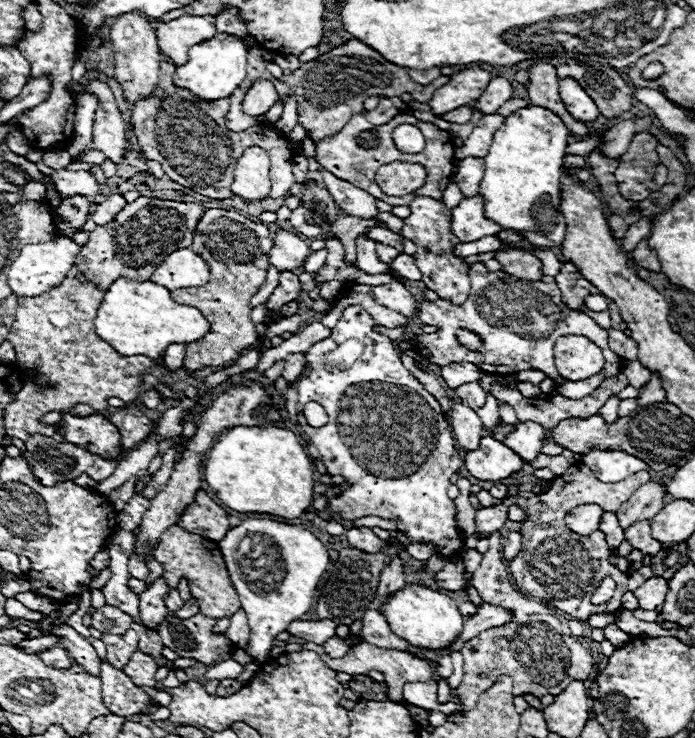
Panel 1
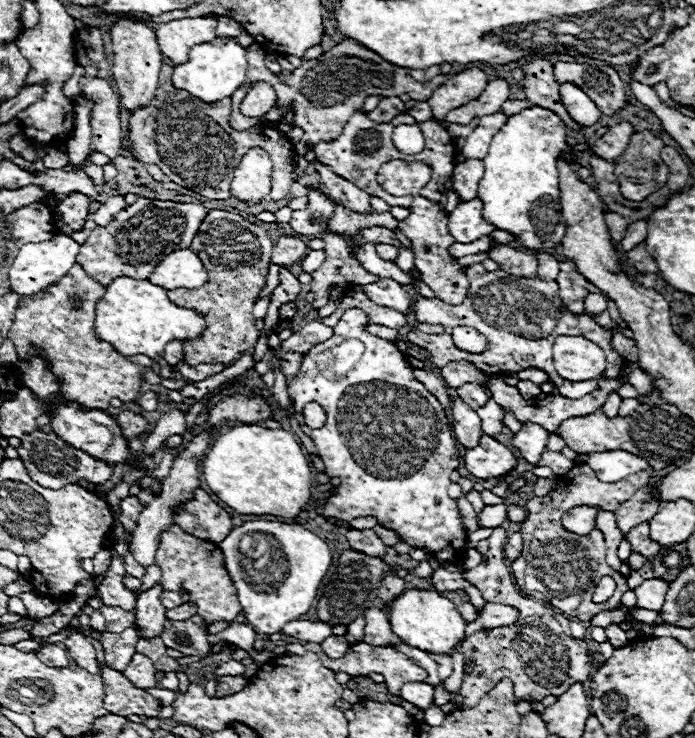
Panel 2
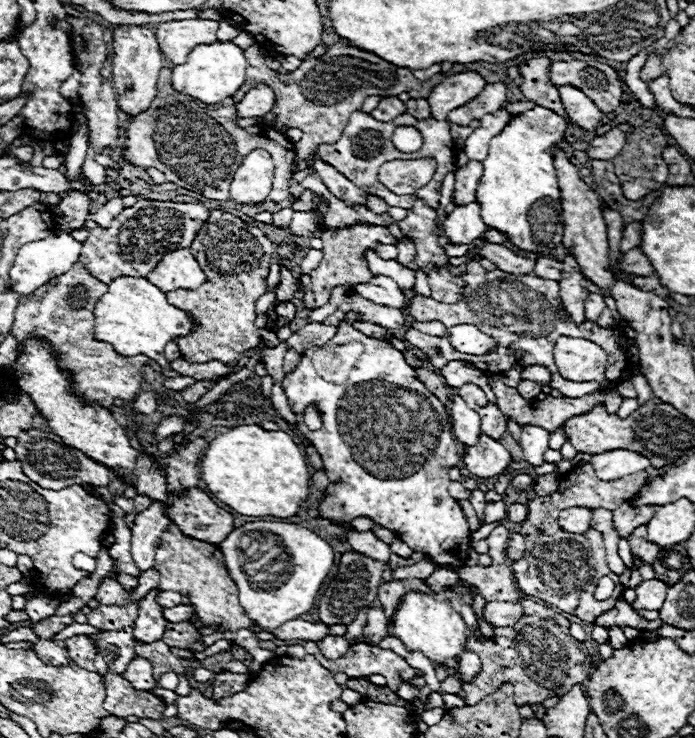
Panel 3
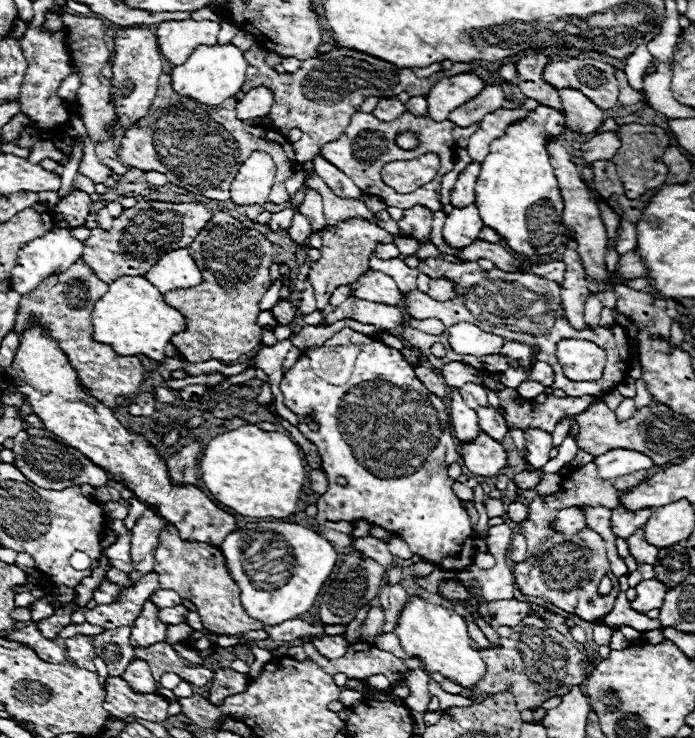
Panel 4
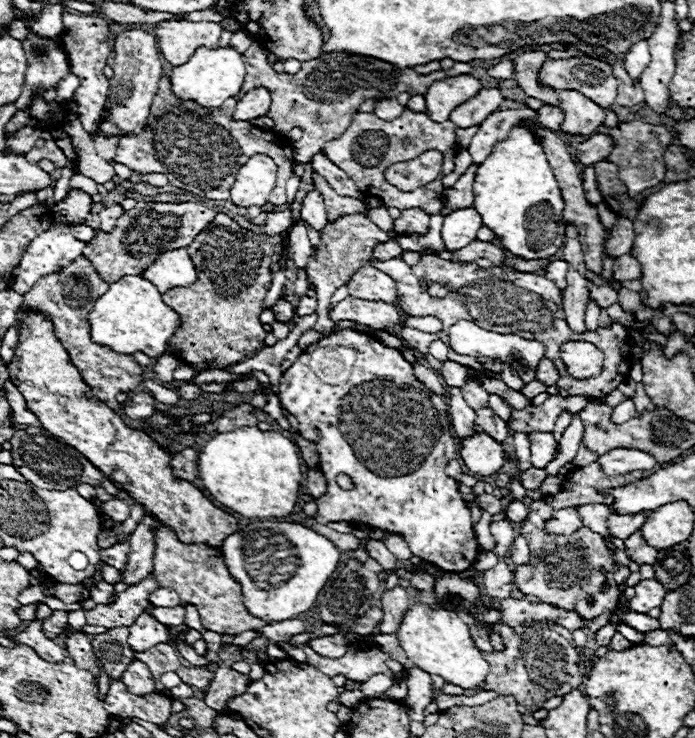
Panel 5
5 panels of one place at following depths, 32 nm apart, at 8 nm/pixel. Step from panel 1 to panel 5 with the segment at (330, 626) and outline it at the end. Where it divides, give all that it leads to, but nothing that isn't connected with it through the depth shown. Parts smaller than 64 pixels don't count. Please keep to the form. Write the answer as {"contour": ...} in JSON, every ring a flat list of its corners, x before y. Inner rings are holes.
{"contour":[[292,618,292,620,288,620,288,622,268,624,268,626,260,628,258,632,260,632,264,638,272,640,274,644,278,644,278,642,286,642,290,636,296,636,296,634,306,632,306,628,304,628,304,624,302,624,298,618]]}

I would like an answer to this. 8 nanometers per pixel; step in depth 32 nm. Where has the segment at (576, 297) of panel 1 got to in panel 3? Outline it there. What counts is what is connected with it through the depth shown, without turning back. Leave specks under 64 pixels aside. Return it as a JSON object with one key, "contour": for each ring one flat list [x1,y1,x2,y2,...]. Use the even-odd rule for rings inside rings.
{"contour":[[566,254,564,272,560,280,560,298,564,304,564,310,568,310,568,316,580,324,584,322,584,302,590,292,600,292,596,284,592,284,588,278,584,278,580,264,572,254]]}

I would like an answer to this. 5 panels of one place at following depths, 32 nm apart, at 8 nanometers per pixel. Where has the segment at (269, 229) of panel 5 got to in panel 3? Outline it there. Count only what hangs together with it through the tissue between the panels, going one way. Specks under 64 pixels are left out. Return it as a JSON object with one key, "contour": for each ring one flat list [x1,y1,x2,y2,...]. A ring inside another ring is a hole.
{"contour":[[284,208,284,210,274,213,274,216,272,216,272,226,276,226,276,228,286,228,286,226,290,224,292,214,294,214,292,208]]}

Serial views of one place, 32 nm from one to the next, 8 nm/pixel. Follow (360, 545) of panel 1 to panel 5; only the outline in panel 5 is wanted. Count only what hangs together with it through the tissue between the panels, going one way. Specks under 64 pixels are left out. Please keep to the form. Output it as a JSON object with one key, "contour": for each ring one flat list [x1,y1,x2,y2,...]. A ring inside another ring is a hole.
{"contour":[[370,540,370,542,368,542,368,554,370,554,384,570,396,568,396,558,394,558,394,554,386,548,386,544,384,544,382,540]]}

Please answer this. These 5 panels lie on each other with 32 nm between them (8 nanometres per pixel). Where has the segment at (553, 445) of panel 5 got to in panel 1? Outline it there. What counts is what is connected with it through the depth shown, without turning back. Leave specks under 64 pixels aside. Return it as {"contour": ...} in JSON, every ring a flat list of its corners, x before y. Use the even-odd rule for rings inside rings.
{"contour":[[522,422,516,430,512,430,508,434,506,444,516,454,520,454,520,458,524,458,526,462,532,462,542,452,544,440,546,440,546,432,544,432,544,428,540,424]]}

